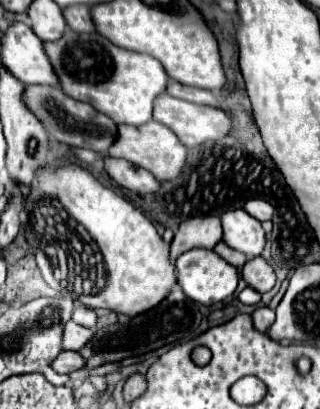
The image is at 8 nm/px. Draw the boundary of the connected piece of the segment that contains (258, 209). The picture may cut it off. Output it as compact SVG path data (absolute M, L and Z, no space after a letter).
M248 199L244 203L244 211L250 213L252 217L256 217L258 221L268 221L268 219L272 219L272 213L274 213L272 205L262 199Z

